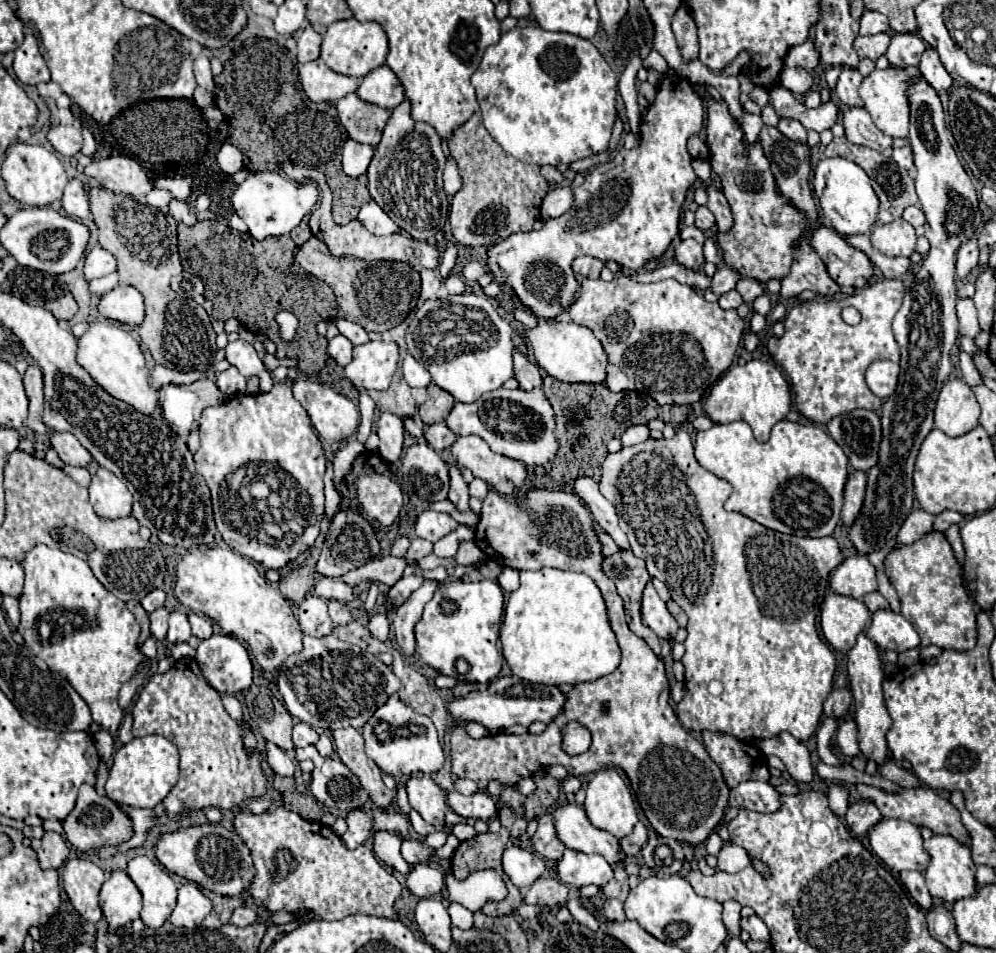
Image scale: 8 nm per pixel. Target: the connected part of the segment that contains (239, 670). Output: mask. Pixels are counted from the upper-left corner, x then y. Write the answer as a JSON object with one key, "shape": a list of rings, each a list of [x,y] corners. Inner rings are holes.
{"shape":[[[211,635],[201,641],[195,655],[203,677],[219,693],[237,695],[253,683],[253,665],[245,647],[231,635]]]}

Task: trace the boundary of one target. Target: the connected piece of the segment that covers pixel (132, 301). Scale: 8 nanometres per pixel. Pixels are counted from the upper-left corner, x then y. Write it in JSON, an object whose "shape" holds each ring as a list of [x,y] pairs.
{"shape":[[[119,285],[99,301],[99,313],[111,321],[127,323],[127,325],[141,325],[145,317],[143,297],[131,285]]]}

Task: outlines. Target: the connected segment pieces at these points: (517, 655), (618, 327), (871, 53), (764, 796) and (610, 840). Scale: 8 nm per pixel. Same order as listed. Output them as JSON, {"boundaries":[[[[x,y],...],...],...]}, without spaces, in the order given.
{"boundaries":[[[[549,567],[539,571],[521,571],[521,587],[509,595],[505,605],[505,617],[501,623],[501,647],[513,675],[543,685],[577,685],[595,681],[613,673],[621,661],[621,651],[615,633],[611,631],[605,599],[601,597],[601,591],[593,579],[585,573]]],[[[625,275],[609,283],[603,279],[583,279],[579,295],[569,307],[569,315],[575,323],[591,329],[603,343],[609,357],[607,387],[611,391],[643,391],[659,405],[693,405],[699,401],[701,395],[715,385],[719,375],[731,367],[745,329],[745,321],[735,309],[725,311],[717,303],[705,301],[703,295],[689,285],[681,285],[675,279],[645,285]]],[[[877,33],[877,35],[869,35],[869,37],[857,35],[853,47],[861,59],[867,57],[871,61],[877,61],[881,55],[885,55],[885,51],[889,47],[889,35],[887,33]]],[[[743,781],[729,795],[731,807],[743,807],[757,813],[773,813],[781,807],[781,793],[763,781]]],[[[557,805],[553,809],[553,815],[559,839],[565,843],[565,847],[581,853],[603,855],[609,865],[625,861],[619,839],[609,831],[593,827],[581,805]]]]}

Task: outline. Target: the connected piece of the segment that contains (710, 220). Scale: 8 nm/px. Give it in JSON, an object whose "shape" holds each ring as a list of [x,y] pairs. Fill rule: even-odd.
{"shape":[[[699,207],[695,211],[695,227],[699,227],[701,231],[709,231],[715,225],[715,217],[707,207]]]}

